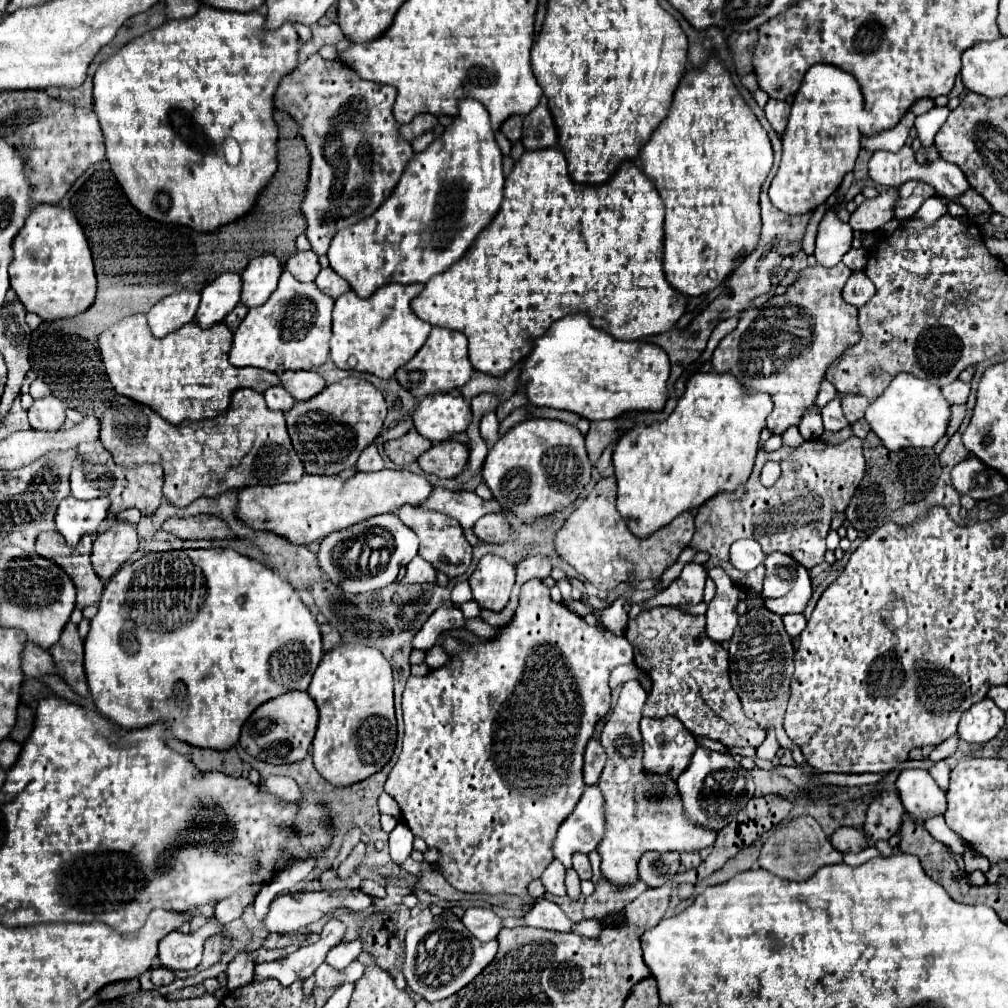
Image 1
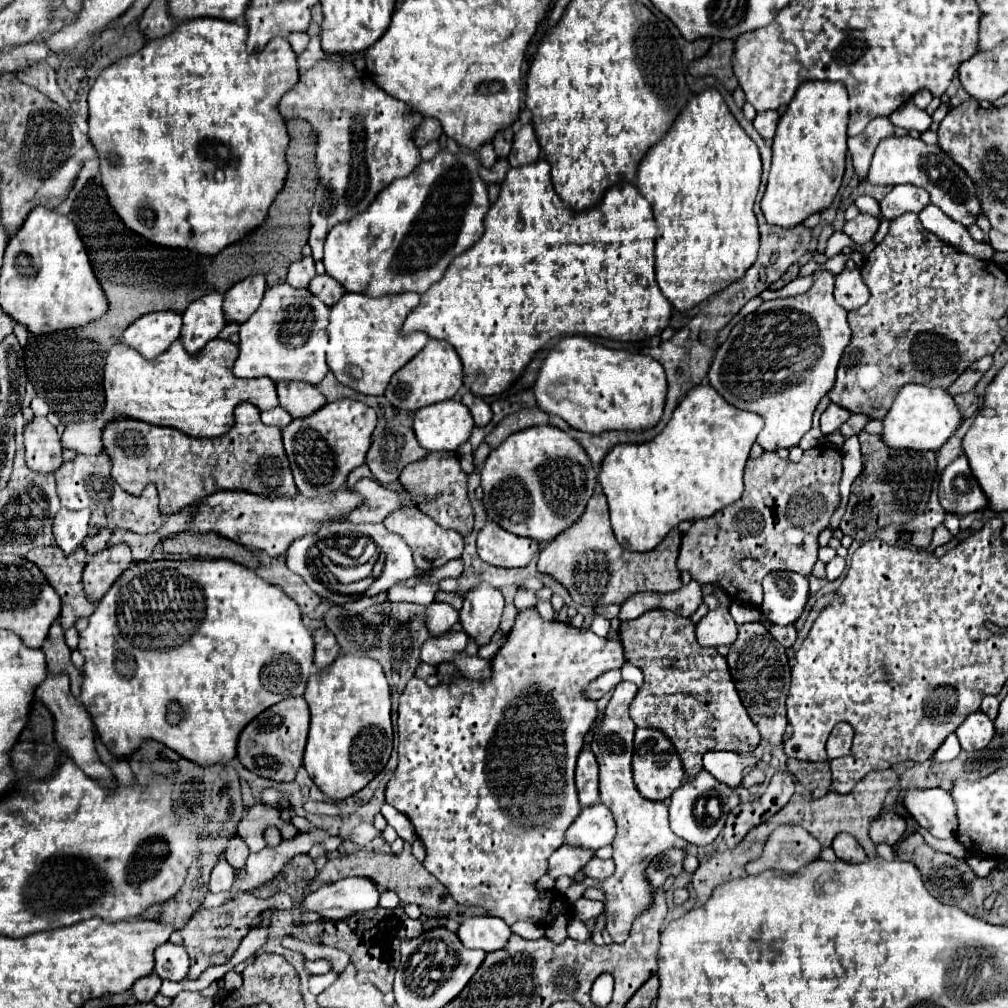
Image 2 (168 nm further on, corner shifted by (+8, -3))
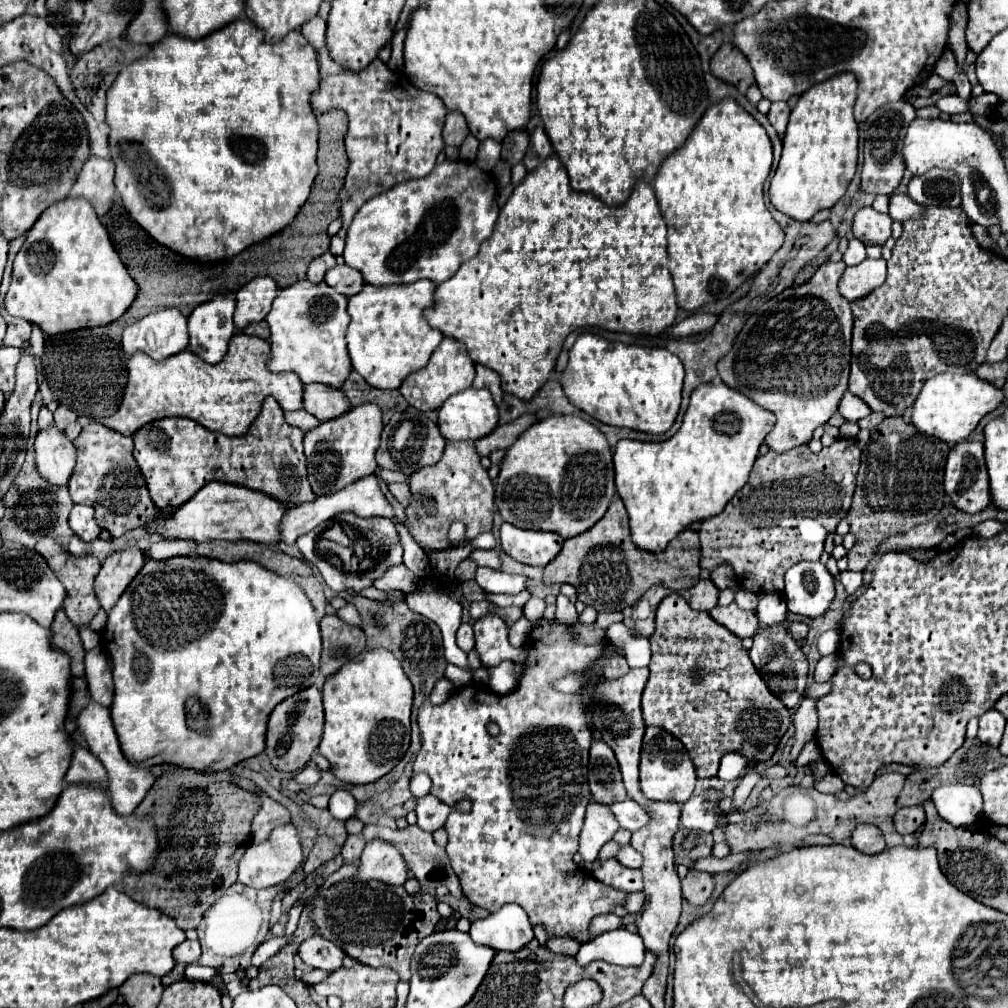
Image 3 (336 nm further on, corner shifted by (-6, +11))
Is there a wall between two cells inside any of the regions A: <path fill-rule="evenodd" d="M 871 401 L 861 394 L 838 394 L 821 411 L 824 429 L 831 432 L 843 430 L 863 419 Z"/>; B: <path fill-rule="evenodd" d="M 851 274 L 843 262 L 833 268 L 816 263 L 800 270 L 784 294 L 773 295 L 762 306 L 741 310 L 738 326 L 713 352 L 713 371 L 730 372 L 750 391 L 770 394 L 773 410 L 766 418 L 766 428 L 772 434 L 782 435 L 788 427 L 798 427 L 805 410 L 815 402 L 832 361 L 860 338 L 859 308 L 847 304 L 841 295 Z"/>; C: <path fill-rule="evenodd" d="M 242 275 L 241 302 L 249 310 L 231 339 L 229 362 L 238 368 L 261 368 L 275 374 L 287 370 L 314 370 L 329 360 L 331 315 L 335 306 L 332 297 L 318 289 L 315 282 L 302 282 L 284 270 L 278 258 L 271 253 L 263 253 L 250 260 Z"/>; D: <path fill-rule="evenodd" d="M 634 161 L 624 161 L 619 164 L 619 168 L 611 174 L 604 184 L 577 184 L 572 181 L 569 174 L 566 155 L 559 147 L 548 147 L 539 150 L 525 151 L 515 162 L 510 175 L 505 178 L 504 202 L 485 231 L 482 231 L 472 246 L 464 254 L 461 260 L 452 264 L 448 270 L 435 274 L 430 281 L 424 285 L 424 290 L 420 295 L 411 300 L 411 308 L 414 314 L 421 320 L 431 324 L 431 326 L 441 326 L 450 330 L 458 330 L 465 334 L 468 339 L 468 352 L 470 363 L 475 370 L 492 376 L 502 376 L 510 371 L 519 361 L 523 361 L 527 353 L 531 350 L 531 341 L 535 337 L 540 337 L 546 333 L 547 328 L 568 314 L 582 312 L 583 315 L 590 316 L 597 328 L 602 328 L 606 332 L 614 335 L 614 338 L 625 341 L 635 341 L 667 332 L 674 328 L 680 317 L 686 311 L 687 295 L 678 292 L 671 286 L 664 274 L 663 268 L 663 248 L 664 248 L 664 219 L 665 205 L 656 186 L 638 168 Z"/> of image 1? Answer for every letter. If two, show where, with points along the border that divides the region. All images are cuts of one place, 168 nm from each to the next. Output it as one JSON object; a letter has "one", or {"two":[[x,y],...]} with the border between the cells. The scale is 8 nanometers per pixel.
{"A":{"two":[[838,396],[842,413],[851,424]]},"B":"one","C":{"two":[[284,270],[279,275],[277,286],[269,297],[260,305],[249,309]]},"D":"one"}

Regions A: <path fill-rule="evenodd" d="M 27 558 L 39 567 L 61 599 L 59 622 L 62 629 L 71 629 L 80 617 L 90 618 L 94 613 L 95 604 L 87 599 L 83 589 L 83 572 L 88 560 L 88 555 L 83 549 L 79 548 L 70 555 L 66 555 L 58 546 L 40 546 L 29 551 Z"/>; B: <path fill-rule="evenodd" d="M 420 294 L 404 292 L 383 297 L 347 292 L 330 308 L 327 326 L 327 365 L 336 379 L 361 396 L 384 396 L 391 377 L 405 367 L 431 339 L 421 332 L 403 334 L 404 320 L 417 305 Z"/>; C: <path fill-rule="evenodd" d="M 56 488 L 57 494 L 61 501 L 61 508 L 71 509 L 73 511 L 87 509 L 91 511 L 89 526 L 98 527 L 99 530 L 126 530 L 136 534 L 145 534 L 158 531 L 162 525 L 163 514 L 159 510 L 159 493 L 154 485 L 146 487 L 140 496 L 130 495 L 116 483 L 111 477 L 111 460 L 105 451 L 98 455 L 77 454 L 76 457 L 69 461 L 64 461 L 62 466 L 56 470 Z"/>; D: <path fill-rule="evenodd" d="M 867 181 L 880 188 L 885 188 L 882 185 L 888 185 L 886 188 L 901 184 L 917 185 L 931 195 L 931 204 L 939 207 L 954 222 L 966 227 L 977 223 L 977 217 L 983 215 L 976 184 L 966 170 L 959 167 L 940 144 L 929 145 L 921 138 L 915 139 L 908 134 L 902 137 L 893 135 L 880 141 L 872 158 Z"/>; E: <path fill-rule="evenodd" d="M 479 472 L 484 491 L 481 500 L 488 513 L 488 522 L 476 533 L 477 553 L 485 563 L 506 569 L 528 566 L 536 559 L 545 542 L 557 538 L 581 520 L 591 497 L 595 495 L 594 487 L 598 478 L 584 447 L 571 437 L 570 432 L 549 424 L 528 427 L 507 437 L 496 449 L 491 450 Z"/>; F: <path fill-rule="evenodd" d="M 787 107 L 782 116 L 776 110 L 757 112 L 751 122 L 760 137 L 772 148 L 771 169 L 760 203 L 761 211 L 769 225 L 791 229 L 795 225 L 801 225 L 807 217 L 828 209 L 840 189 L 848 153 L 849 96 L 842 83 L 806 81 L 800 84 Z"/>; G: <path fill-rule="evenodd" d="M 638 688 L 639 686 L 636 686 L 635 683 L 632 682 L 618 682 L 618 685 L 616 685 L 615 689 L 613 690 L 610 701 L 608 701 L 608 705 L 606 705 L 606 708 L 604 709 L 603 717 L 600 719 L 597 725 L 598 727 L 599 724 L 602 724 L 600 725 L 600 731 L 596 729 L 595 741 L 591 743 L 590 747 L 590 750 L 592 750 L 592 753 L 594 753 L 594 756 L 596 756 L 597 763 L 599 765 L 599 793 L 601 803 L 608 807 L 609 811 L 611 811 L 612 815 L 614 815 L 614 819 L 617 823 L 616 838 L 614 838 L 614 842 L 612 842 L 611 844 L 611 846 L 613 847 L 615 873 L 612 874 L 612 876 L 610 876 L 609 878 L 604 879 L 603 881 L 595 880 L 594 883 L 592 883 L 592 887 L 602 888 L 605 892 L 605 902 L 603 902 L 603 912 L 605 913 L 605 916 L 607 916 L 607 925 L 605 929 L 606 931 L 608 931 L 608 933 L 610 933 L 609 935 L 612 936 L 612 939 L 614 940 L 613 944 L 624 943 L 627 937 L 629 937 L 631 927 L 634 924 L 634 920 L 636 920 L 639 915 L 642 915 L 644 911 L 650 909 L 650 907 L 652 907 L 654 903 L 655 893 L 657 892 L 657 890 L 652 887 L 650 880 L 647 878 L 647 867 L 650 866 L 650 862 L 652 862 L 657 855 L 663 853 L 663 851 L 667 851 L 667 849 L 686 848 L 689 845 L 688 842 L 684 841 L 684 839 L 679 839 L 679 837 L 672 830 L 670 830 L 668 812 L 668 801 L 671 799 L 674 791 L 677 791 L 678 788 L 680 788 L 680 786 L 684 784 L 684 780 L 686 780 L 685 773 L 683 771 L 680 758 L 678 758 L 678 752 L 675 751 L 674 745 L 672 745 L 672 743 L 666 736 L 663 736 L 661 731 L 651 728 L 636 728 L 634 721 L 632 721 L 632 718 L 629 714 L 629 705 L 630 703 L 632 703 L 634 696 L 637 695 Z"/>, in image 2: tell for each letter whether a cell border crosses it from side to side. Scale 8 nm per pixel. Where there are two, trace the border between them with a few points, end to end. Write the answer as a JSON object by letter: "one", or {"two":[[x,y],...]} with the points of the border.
{"A":"one","B":"one","C":"one","D":"one","E":{"two":[[488,520],[493,520],[503,529],[518,536],[534,538],[543,543]]},"F":{"two":[[781,116],[778,119],[770,144]]},"G":{"two":[[636,728],[630,762],[633,785],[644,798],[651,801],[667,801]]}}

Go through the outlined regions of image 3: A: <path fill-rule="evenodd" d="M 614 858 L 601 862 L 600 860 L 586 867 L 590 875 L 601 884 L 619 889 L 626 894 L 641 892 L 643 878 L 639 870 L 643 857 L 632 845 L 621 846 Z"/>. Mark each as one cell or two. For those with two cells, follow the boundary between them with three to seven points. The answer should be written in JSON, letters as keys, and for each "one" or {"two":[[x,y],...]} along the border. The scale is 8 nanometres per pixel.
{"A":{"two":[[613,858],[625,866],[638,868]]}}

